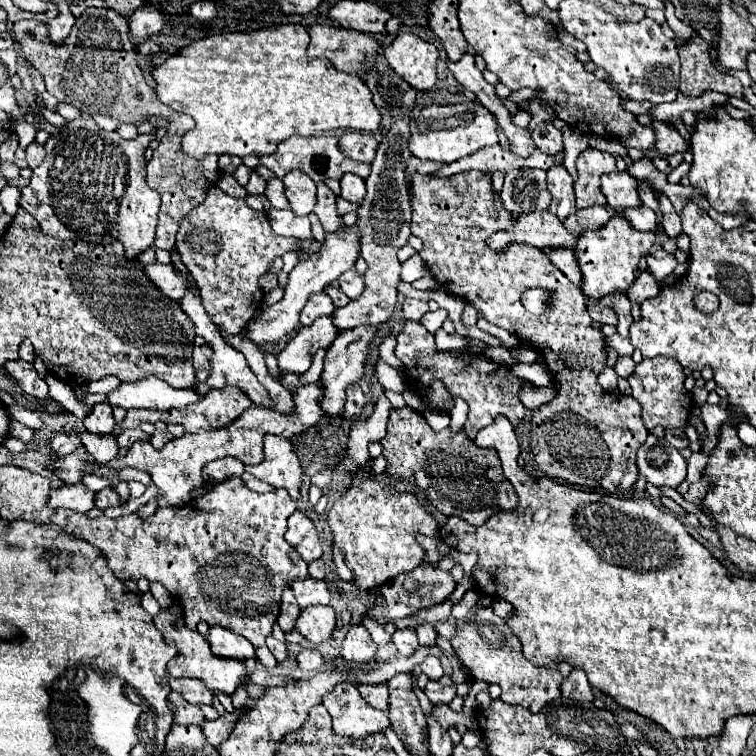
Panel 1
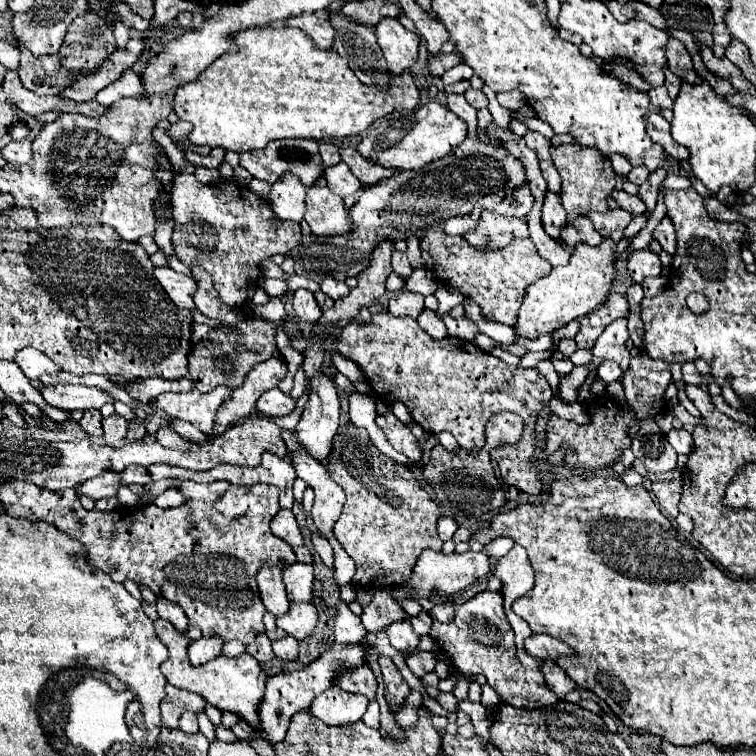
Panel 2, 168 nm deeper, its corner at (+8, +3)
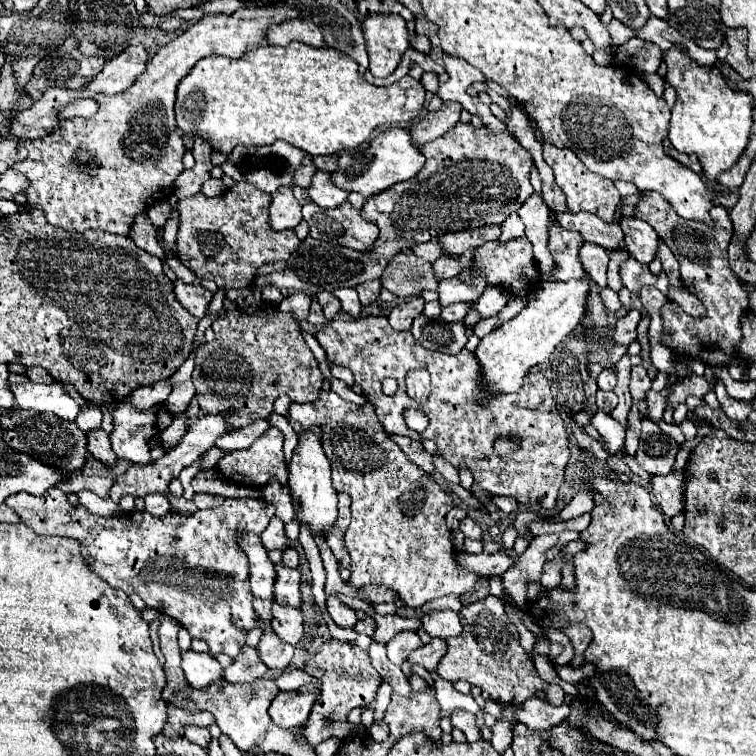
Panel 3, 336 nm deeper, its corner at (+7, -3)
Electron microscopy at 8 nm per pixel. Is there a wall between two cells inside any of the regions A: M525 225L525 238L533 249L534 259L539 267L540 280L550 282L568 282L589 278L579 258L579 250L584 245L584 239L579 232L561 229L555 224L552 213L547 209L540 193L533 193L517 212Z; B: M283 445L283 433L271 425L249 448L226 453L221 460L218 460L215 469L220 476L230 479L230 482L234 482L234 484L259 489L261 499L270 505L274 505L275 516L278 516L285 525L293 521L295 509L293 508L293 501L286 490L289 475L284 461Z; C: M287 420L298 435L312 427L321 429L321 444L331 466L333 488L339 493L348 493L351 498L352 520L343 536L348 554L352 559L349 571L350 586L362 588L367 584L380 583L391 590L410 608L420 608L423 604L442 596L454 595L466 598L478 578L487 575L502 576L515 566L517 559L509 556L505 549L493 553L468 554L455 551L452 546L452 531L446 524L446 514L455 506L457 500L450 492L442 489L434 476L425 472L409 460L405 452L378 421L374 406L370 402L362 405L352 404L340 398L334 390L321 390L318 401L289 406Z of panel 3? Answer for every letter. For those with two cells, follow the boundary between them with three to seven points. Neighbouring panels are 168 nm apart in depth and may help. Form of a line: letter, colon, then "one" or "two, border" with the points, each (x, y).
A: two, border (552, 217), (546, 233), (547, 249), (554, 266), (548, 272), (540, 273)
B: two, border (258, 488), (266, 485), (273, 478), (285, 488)
C: two, border (458, 552), (456, 554), (456, 562), (461, 567), (471, 569), (478, 577)

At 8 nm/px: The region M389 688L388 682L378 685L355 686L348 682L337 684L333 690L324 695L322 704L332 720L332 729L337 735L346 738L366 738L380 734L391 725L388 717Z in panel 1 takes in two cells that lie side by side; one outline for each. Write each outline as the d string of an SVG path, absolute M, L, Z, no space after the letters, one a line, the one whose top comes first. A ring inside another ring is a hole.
M348 682L337 684L330 693L325 694L322 704L331 717L333 731L346 738L359 739L372 734L380 734L391 725L388 712L374 709L365 699L361 698L357 686Z
M388 682L378 685L359 685L357 686L361 698L365 699L374 709L388 712L389 688Z

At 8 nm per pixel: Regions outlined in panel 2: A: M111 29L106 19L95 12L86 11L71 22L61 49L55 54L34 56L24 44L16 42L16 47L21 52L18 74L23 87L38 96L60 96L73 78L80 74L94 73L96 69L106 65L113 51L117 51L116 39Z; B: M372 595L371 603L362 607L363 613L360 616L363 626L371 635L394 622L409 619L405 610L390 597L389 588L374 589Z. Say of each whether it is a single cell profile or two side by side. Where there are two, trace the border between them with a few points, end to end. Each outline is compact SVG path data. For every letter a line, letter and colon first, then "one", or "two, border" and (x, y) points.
A: one
B: one

